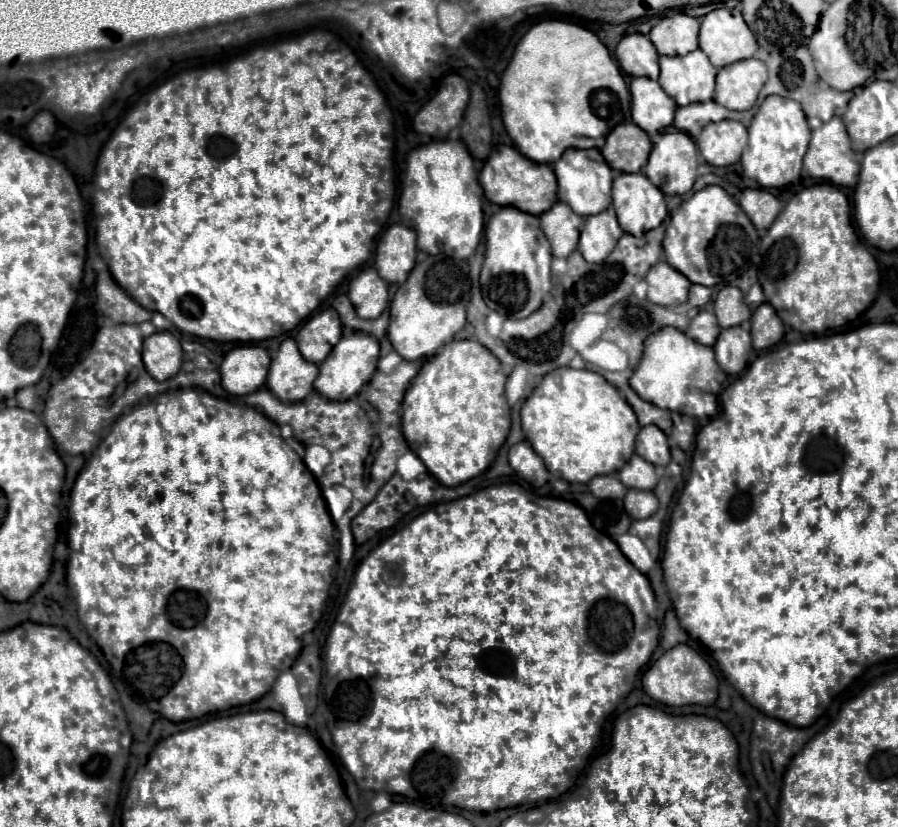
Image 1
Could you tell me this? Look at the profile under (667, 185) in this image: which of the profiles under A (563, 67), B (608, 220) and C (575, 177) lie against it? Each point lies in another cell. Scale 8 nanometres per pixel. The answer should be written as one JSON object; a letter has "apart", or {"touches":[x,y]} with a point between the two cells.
{"A":"apart","B":"apart","C":"apart"}

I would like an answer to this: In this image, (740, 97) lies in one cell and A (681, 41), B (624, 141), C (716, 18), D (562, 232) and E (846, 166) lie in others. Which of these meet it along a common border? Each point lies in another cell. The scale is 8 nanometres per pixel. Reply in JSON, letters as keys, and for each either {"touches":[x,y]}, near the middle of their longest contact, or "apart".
{"A":"apart","B":"apart","C":{"touches":[734,61]},"D":"apart","E":"apart"}

